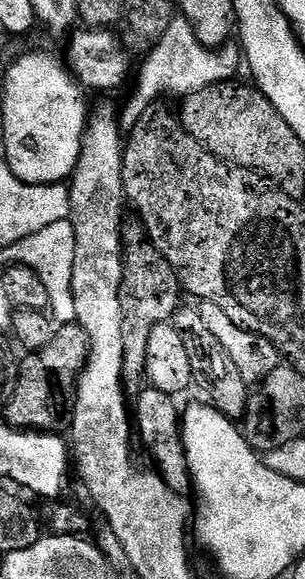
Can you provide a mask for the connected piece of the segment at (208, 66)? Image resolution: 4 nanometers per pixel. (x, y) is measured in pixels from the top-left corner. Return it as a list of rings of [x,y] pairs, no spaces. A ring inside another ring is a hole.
[[[174,17],[170,21],[170,27],[163,37],[158,41],[157,47],[154,48],[149,54],[144,56],[143,61],[145,64],[141,67],[141,76],[137,79],[137,95],[133,95],[125,103],[125,108],[120,108],[119,122],[122,132],[128,133],[133,130],[133,126],[139,121],[139,117],[145,115],[145,110],[154,104],[160,95],[177,95],[176,97],[184,97],[195,93],[199,89],[207,89],[216,83],[227,83],[238,78],[237,66],[242,66],[243,55],[236,46],[229,47],[230,45],[222,45],[216,49],[211,47],[202,47],[201,43],[197,40],[197,34],[194,33],[193,27],[190,26],[187,19],[183,17]]]

